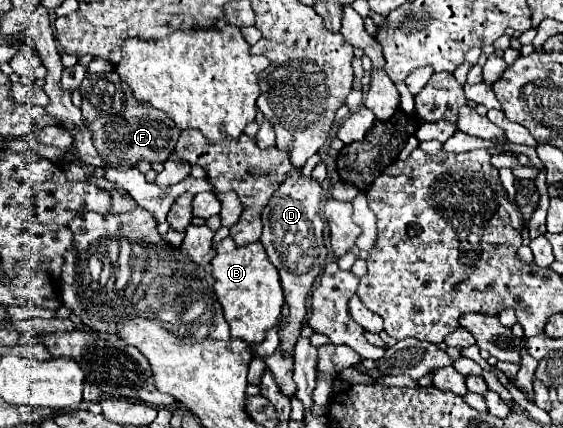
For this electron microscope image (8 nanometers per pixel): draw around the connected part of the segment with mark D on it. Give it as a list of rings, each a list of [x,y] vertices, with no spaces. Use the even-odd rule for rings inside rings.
[[[293,169],[287,173],[285,181],[279,185],[279,189],[273,193],[273,197],[267,201],[261,219],[263,219],[263,235],[261,243],[267,251],[269,261],[277,267],[281,275],[281,285],[285,293],[285,303],[289,305],[289,317],[285,317],[287,327],[279,329],[281,343],[285,349],[277,349],[271,357],[265,359],[271,373],[277,377],[277,383],[281,385],[281,393],[289,397],[289,393],[295,393],[295,383],[291,379],[293,375],[293,345],[299,339],[301,321],[307,313],[305,309],[305,297],[315,281],[315,277],[323,269],[323,261],[327,257],[327,249],[323,245],[323,219],[319,215],[319,203],[321,203],[321,185],[313,177],[305,177],[301,169]]]

